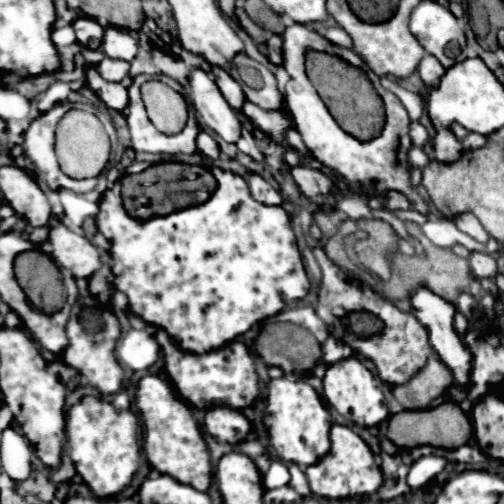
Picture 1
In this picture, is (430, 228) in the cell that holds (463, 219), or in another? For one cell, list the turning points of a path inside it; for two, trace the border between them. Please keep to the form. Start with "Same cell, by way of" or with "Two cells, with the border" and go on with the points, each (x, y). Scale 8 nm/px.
Two cells, with the border (454, 219), (456, 226), (462, 232), (465, 232), (474, 240), (477, 240), (478, 242), (481, 242), (483, 245), (487, 246)

